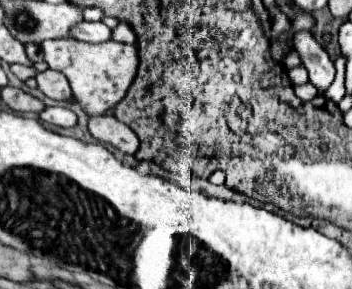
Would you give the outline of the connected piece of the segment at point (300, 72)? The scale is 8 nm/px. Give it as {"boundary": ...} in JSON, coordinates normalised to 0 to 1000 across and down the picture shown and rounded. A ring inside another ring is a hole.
{"boundary":[[[858,225],[852,232],[835,232],[835,239],[818,239],[818,266],[824,266],[830,294],[875,287],[875,253],[869,253],[869,239]]]}

